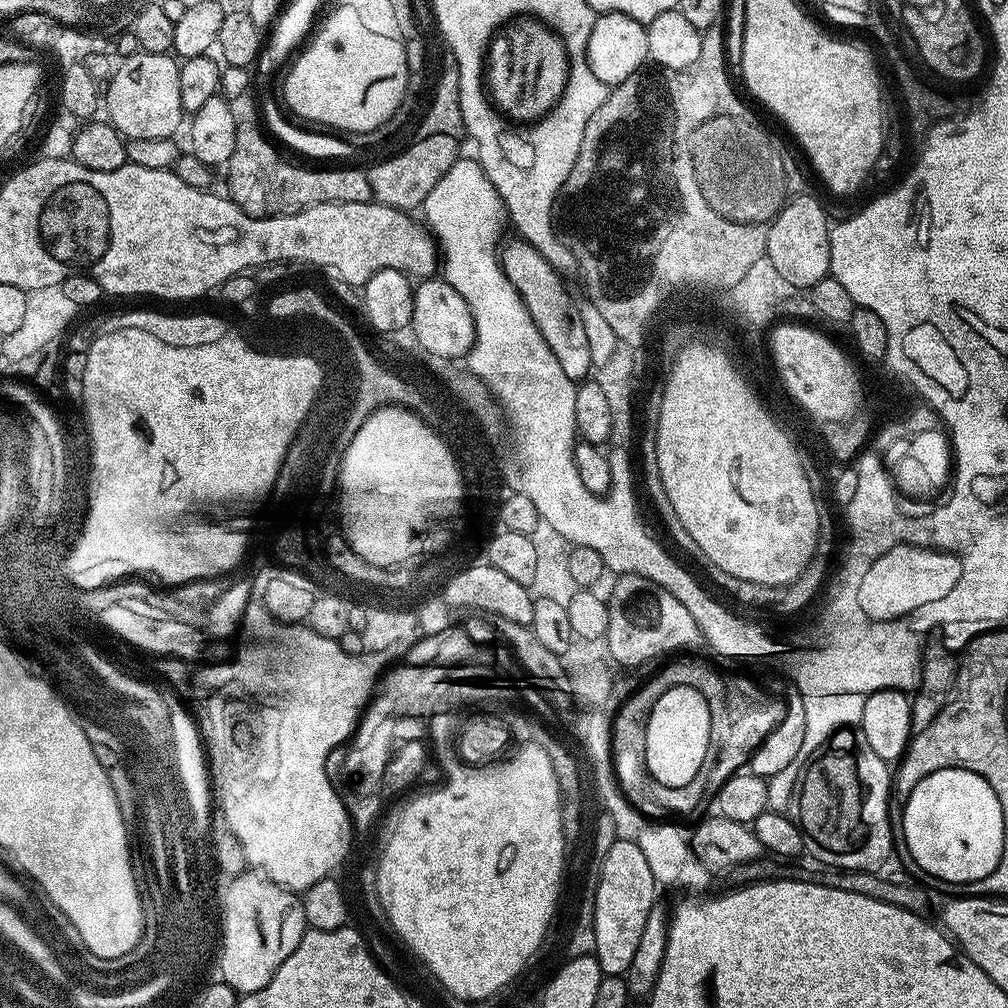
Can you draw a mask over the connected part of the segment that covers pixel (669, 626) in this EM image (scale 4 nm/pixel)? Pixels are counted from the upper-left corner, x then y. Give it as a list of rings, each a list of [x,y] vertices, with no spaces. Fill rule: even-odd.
[[[624,574],[617,580],[620,581],[613,586],[612,593],[607,593],[606,596],[608,605],[606,652],[616,664],[617,662],[621,664],[621,669],[636,669],[640,664],[648,662],[650,659],[659,661],[667,652],[676,652],[679,648],[688,648],[695,640],[701,639],[694,618],[690,618],[690,610],[686,610],[686,606],[682,606],[682,602],[678,602],[678,598],[674,598],[674,594],[670,594],[670,590],[658,586],[658,582],[654,582],[645,576]]]

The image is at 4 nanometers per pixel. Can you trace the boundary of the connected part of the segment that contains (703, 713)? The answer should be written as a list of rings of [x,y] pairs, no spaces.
[[[678,685],[676,688],[667,689],[662,698],[654,705],[654,710],[649,714],[649,725],[644,728],[646,738],[646,766],[650,774],[659,784],[667,788],[683,790],[692,779],[701,775],[706,750],[710,746],[710,714],[712,707],[697,688]]]

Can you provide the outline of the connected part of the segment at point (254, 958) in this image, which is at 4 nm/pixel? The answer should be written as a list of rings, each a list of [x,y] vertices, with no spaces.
[[[241,874],[227,881],[228,909],[224,916],[222,937],[223,951],[218,961],[223,983],[228,984],[237,994],[247,994],[262,990],[270,982],[272,975],[286,962],[286,958],[298,946],[306,931],[304,905],[297,893],[289,892],[280,884],[275,884],[260,874]]]

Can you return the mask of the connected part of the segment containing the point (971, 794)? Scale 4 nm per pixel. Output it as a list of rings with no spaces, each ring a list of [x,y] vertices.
[[[947,768],[946,770],[938,770],[937,772],[929,772],[923,778],[922,782],[918,782],[918,786],[914,786],[914,790],[907,793],[904,804],[904,844],[908,847],[908,852],[912,855],[912,860],[925,872],[928,876],[940,880],[944,884],[973,884],[982,878],[986,878],[986,874],[990,874],[994,870],[994,866],[998,866],[998,862],[1002,858],[1002,854],[1006,851],[1004,844],[1004,824],[1006,817],[1002,814],[1002,806],[1000,800],[994,794],[994,790],[981,776],[974,774],[965,768]]]

